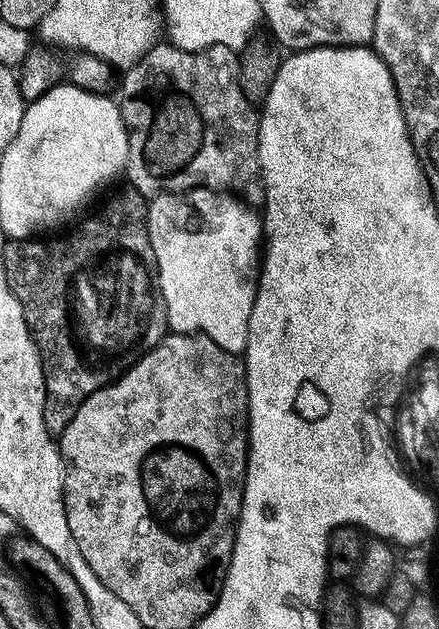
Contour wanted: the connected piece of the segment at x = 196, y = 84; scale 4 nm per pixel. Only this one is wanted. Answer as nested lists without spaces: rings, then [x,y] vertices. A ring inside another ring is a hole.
[[[156,44],[122,78],[121,109],[129,144],[125,174],[135,181],[134,189],[144,196],[154,196],[202,188],[230,192],[252,208],[264,205],[263,174],[259,170],[259,114],[239,87],[236,51],[224,46],[182,50],[170,44]]]

